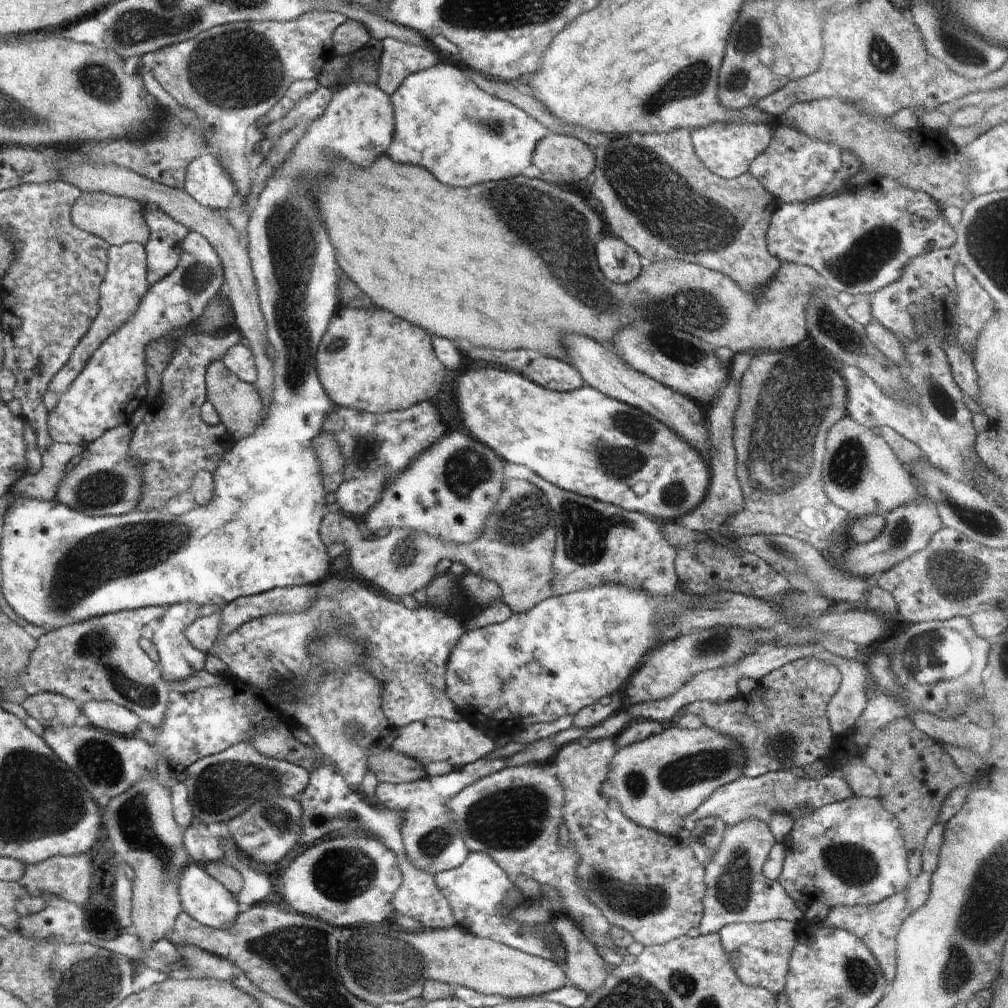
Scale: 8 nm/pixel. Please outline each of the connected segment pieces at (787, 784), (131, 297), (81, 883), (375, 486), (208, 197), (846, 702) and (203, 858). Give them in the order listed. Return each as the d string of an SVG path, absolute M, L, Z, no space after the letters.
M770 771L758 778L734 779L730 784L722 785L714 791L694 812L684 820L685 827L704 817L719 818L726 827L754 819L768 822L775 814L788 815L793 820L812 814L830 803L846 800L853 795L850 785L839 773L828 776L798 777L792 771Z
M137 242L112 245L112 266L107 266L105 277L99 288L99 313L92 321L88 332L72 351L70 360L51 378L48 391L58 393L59 396L66 393L98 346L136 314L142 297L150 287L147 283L147 274L146 246Z
M84 854L84 856L56 855L46 861L27 864L26 872L19 881L29 895L36 897L55 895L81 908L90 902L90 882L92 882L92 856L90 854Z
M377 471L371 477L343 481L335 494L335 502L342 512L356 520L364 520L367 512L382 494L383 477Z
M211 151L188 165L184 186L183 190L198 204L209 209L233 209L244 200L233 176L219 156Z
M820 651L810 657L832 663L840 670L840 686L828 701L827 719L834 735L843 735L852 731L866 708L865 666L856 659L839 657L828 651Z
M190 824L183 829L183 843L194 863L201 865L223 860L222 845L213 835L208 834L208 825Z

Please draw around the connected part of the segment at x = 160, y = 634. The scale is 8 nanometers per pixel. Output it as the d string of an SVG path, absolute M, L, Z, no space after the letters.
M176 603L169 605L166 612L153 623L154 638L152 638L152 642L157 646L159 661L163 664L164 670L166 670L166 674L168 674L167 681L170 683L185 681L187 678L190 678L193 673L197 673L204 668L207 657L206 654L194 649L187 641L184 632L196 619L200 618L198 615L200 607L201 606L196 603Z

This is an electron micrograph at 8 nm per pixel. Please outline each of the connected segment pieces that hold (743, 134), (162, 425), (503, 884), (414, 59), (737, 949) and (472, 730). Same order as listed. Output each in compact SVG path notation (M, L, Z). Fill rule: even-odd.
M730 121L727 123L712 123L691 131L691 143L700 162L716 176L733 179L749 172L750 165L770 144L773 137L773 123L751 123Z
M235 330L228 335L212 336L200 333L184 333L180 335L177 349L173 352L170 362L161 374L161 390L152 400L146 403L147 413L142 422L133 430L129 456L142 476L143 490L140 493L136 509L143 511L163 510L171 498L189 490L192 481L199 471L214 473L224 455L235 445L236 439L230 437L226 427L220 422L212 425L203 418L203 407L207 405L207 388L205 387L205 372L208 365L220 361L226 351L240 342L242 334Z
M482 851L470 852L466 860L456 868L437 872L434 876L437 887L451 906L456 926L477 937L508 945L516 950L556 962L560 936L554 932L545 933L536 926L530 926L512 919L512 909L508 909L506 894L514 890L510 876L502 870L489 854Z
M392 37L382 40L383 53L379 58L377 85L391 95L402 81L415 72L434 66L437 54L425 47L411 45Z
M776 919L763 923L730 923L724 925L718 934L726 948L730 962L744 984L766 988L774 994L785 989L789 960L797 943L799 923Z
M428 717L400 727L391 744L393 751L418 760L424 767L430 763L447 762L453 769L463 769L467 764L488 756L496 748L495 741L468 720L447 721L438 717Z

